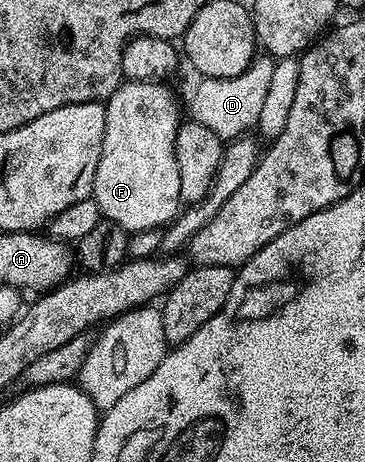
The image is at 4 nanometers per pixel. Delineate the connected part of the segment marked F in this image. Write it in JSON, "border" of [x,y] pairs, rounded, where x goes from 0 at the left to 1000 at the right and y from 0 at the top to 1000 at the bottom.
{"border":[[[332,175],[285,232],[290,242],[290,294],[279,303],[279,338],[258,372],[258,398],[247,426],[260,433],[277,465],[293,478],[323,485],[353,509],[392,498],[438,498],[458,491],[499,455],[493,400],[488,398],[488,346],[477,338],[482,281],[499,262],[493,238],[471,195],[447,175]]]}

